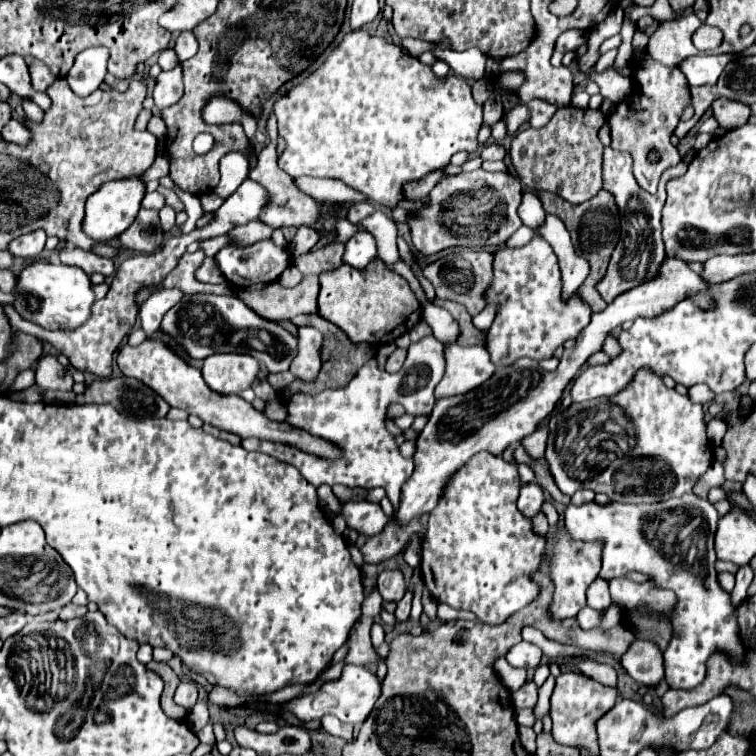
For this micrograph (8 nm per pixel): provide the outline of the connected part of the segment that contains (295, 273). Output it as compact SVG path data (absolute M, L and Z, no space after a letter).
M291 264L279 277L278 281L281 285L285 287L294 287L298 285L303 278L303 274L299 271L299 269Z

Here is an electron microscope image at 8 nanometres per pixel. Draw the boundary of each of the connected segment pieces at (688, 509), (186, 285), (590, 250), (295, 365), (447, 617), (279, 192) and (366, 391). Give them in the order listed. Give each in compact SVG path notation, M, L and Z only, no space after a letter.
M683 495L663 503L653 505L623 505L607 503L597 505L585 503L581 507L567 505L565 509L565 527L569 535L577 541L601 541L603 543L603 567L601 577L613 579L625 575L627 571L641 571L649 575L651 583L659 589L671 589L677 595L677 603L671 609L673 635L665 649L665 681L671 689L695 689L707 677L707 661L717 653L725 653L731 663L743 665L747 661L747 645L741 639L737 623L737 607L731 601L731 595L719 585L715 571L715 549L713 537L717 529L717 509L697 495Z
M197 249L195 253L185 253L183 259L179 259L179 265L175 267L175 271L171 271L165 281L161 281L161 285L157 285L157 288L146 287L139 291L137 300L142 303L155 291L163 289L183 289L183 293L187 295L194 295L198 293L216 294L216 295L236 295L236 287L225 281L222 284L204 284L199 283L195 279L195 269L203 263L205 259L205 253L203 249Z
M601 189L593 199L589 199L587 203L581 203L581 205L571 205L567 203L563 197L557 197L553 193L537 193L545 211L547 213L555 213L559 215L565 223L567 223L567 229L571 233L571 239L573 239L573 245L575 245L575 251L579 251L579 255L587 257L589 263L591 263L591 275L585 279L583 284L579 287L579 295L581 299L587 301L593 312L599 312L607 307L607 303L601 299L601 295L597 293L595 285L597 281L605 275L607 271L607 265L609 265L609 257L615 249L615 243L619 241L619 235L621 235L621 215L619 215L619 207L615 203L615 197Z
M299 327L299 353L291 363L291 373L311 383L317 379L321 371L321 359L319 359L319 347L321 347L321 333L313 327Z
M438 604L437 617L441 621L455 621L455 619L467 619L467 621L477 621L475 615L471 615L471 611L455 611L448 605Z
M269 143L261 153L259 153L259 163L255 169L249 171L249 177L255 179L257 183L263 183L263 187L267 187L271 191L271 195L275 195L275 199L267 205L267 213L263 213L263 223L271 225L271 227L311 227L313 223L319 221L321 209L317 205L317 201L309 195L305 195L295 181L277 165L277 153L275 153L275 145Z
M427 335L421 341L409 345L405 365L395 375L381 371L377 367L377 361L371 359L359 369L359 373L351 379L351 383L345 389L327 389L317 395L295 393L287 403L287 409L289 409L287 423L315 437L335 441L345 451L341 459L335 459L335 461L321 459L321 457L303 453L297 447L273 443L273 441L261 441L261 439L245 439L241 445L247 451L261 451L279 461L287 461L295 465L301 471L301 475L315 487L323 483L327 485L341 483L347 487L365 487L365 489L383 487L393 507L397 507L401 487L413 473L413 463L401 457L393 441L393 435L385 429L387 407L389 403L397 401L405 407L409 415L429 415L435 403L433 389L441 381L443 373L445 373L445 345L437 341L433 335Z

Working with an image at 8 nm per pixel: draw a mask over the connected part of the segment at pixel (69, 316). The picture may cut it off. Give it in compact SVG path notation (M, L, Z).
M35 261L27 265L17 277L15 289L15 311L45 329L67 329L73 331L81 327L91 317L91 307L95 303L95 291L89 275L71 265L53 265L47 261Z

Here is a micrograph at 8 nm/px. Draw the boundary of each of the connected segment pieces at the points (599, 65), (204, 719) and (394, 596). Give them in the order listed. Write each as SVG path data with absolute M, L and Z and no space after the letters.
M618 48L608 51L605 54L602 54L598 60L598 62L595 65L594 70L596 72L603 72L606 70L609 66L611 66L618 53Z
M199 701L191 711L193 711L193 715L191 715L191 717L193 717L193 723L189 723L189 715L187 715L185 721L187 721L187 725L189 725L195 733L199 733L209 721L207 702Z
M381 571L377 579L377 589L385 603L399 601L405 595L405 579L401 571Z

